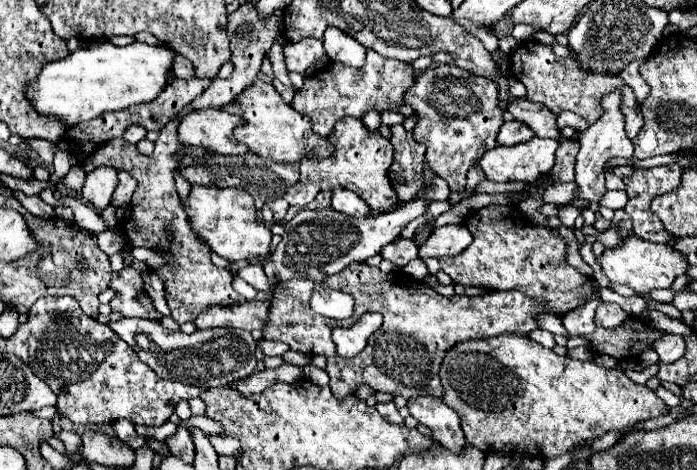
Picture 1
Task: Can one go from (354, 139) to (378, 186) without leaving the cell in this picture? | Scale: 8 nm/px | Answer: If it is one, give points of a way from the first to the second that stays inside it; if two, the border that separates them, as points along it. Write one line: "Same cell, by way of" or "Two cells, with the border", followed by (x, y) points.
Same cell, by way of (366, 162)

